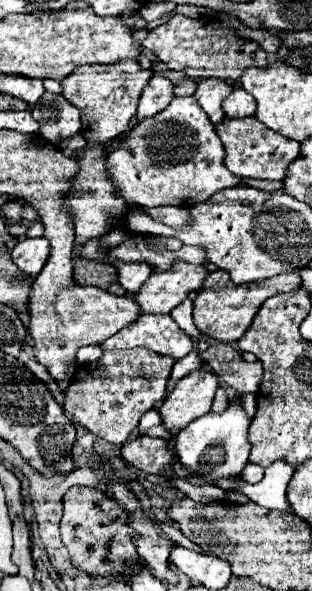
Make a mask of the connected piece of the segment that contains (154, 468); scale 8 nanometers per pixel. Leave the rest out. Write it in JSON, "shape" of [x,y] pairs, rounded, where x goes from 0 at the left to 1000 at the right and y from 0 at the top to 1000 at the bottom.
{"shape":[[[471,736],[401,750],[388,760],[388,773],[420,790],[497,804],[516,804],[516,794],[548,790],[554,783],[554,766],[542,763],[535,746]]]}

